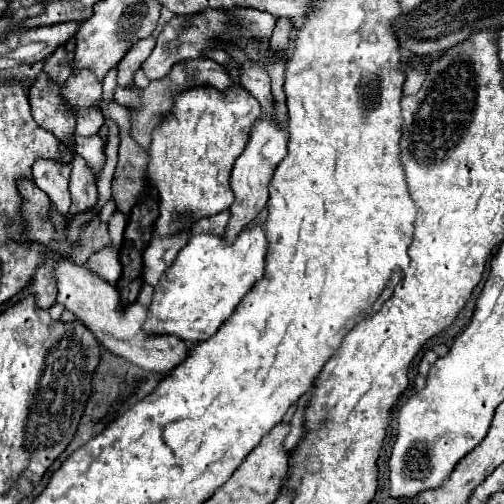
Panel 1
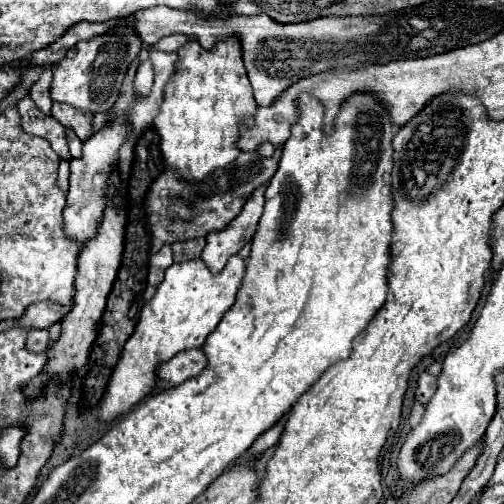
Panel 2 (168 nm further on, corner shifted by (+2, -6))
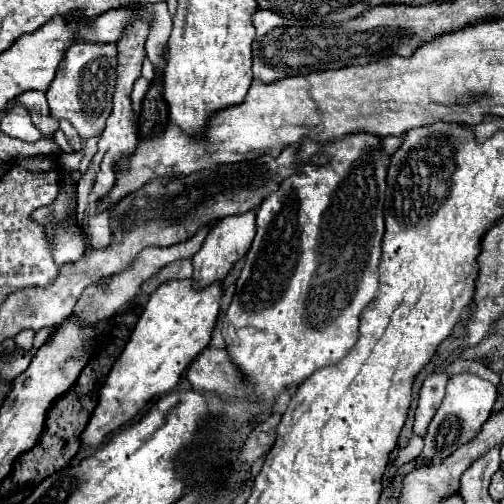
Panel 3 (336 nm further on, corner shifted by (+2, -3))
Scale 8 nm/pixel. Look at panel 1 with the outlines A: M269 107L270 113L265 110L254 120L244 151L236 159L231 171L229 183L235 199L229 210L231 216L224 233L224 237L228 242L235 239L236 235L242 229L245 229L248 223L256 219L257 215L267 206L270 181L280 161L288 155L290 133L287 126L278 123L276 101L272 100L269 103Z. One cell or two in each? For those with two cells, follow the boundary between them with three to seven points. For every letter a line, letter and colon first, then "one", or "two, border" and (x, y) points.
A: one

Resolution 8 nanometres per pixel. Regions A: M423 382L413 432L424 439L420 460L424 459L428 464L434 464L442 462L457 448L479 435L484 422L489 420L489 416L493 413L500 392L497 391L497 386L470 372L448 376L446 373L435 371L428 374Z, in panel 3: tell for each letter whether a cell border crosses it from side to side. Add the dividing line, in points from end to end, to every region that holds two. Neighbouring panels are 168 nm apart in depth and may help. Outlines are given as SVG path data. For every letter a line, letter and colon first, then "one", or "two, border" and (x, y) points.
A: two, border (449, 376), (441, 402), (433, 413), (425, 434), (422, 436)

